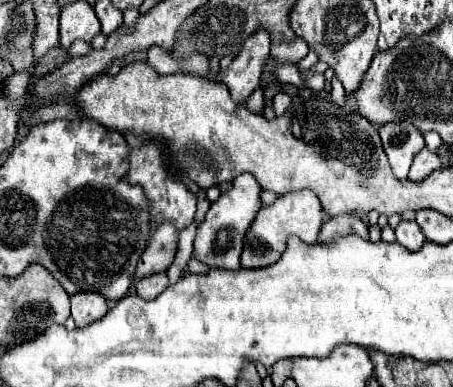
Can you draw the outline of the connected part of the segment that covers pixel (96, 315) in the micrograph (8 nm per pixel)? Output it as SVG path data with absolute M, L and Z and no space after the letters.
M78 292L70 296L72 302L72 318L76 324L92 324L106 316L108 300L98 292Z

